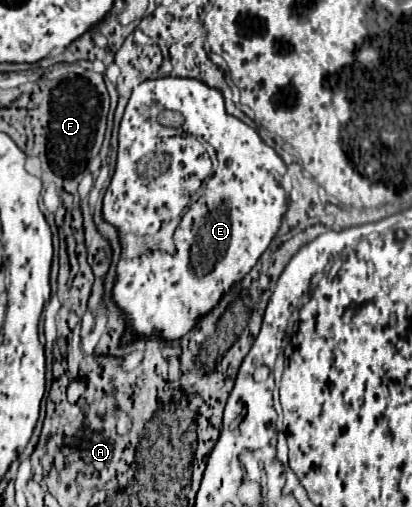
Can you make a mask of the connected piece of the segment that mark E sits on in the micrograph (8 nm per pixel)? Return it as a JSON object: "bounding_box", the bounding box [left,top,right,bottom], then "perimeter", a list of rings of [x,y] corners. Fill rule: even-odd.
{"bounding_box":[103,76,287,342],"perimeter":[[[165,76],[165,78],[155,78],[155,80],[145,80],[141,82],[131,98],[129,104],[125,108],[123,120],[121,120],[121,128],[119,128],[119,156],[117,156],[117,168],[115,174],[111,178],[111,184],[105,192],[103,198],[103,216],[107,222],[111,222],[113,226],[119,228],[119,236],[121,236],[121,260],[117,264],[117,284],[113,288],[113,298],[117,302],[117,306],[123,310],[125,318],[127,318],[127,334],[123,338],[123,342],[129,342],[133,336],[143,336],[143,334],[151,334],[151,332],[161,332],[165,340],[175,340],[181,338],[183,334],[187,334],[193,328],[193,322],[197,322],[197,318],[201,318],[205,312],[209,312],[215,304],[217,298],[221,298],[221,294],[225,290],[229,290],[229,286],[233,286],[233,282],[241,280],[259,260],[259,256],[267,250],[271,238],[275,236],[275,232],[279,230],[281,218],[285,214],[285,206],[287,206],[287,192],[281,186],[281,178],[285,174],[285,162],[281,160],[281,156],[267,146],[261,136],[249,128],[247,124],[243,124],[239,118],[227,114],[225,110],[225,100],[219,88],[211,88],[205,82],[197,80],[197,78],[173,78],[173,76]],[[163,110],[171,110],[171,112],[179,112],[183,114],[183,124],[179,128],[173,126],[163,126],[157,120],[157,114]],[[177,222],[177,228],[173,232],[173,254],[167,250],[159,250],[159,248],[151,248],[147,246],[147,240],[151,236],[155,236],[165,224]]]}

